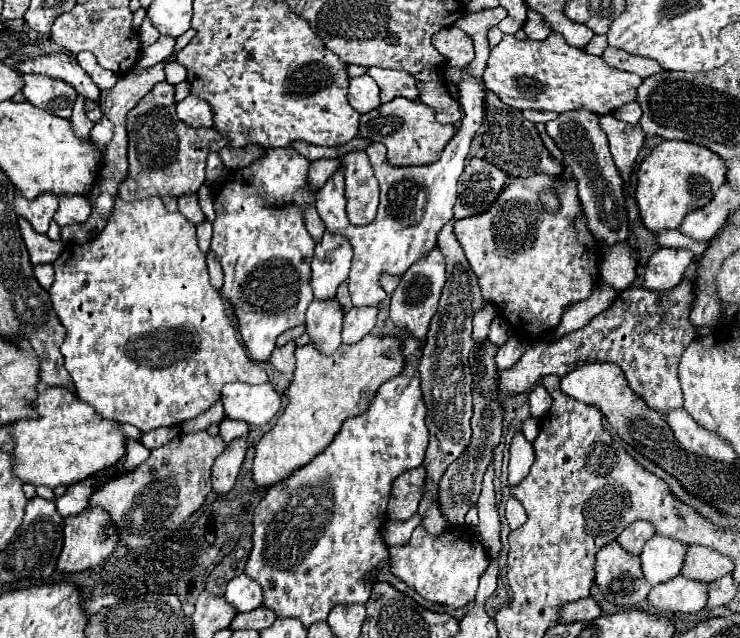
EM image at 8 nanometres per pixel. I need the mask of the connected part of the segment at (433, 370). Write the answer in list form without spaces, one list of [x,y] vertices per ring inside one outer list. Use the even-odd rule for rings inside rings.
[[[453,218],[450,223],[438,233],[438,247],[446,257],[447,281],[442,289],[438,313],[432,317],[430,331],[426,337],[426,345],[422,349],[420,359],[420,377],[422,377],[422,393],[428,407],[428,431],[430,431],[430,447],[424,459],[424,467],[428,471],[428,479],[424,485],[424,499],[420,501],[418,515],[412,515],[408,521],[392,521],[384,523],[382,537],[388,545],[402,545],[410,539],[416,525],[424,525],[430,535],[440,535],[446,527],[446,517],[438,505],[438,483],[444,475],[446,467],[456,461],[462,451],[470,443],[470,417],[473,415],[471,394],[472,373],[468,363],[468,353],[474,347],[472,341],[472,320],[474,313],[484,305],[484,297],[478,285],[478,278],[470,269],[470,263],[464,257],[462,247],[454,237]],[[422,517],[422,519],[420,519]]]

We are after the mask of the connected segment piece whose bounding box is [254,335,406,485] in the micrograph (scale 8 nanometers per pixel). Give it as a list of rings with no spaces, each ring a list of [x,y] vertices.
[[[366,335],[354,345],[340,345],[336,353],[320,355],[312,343],[296,349],[296,373],[288,387],[290,403],[276,425],[260,439],[254,457],[254,481],[272,485],[314,459],[350,417],[362,415],[378,387],[404,369],[402,341],[396,337]]]

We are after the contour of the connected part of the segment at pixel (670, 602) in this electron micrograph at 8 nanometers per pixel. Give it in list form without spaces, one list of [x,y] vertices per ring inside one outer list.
[[[684,575],[654,585],[648,595],[650,605],[670,613],[698,613],[708,603],[708,583],[692,581]]]

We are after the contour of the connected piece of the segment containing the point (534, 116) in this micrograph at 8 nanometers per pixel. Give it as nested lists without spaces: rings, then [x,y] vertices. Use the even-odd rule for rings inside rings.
[[[530,109],[522,111],[522,115],[532,123],[548,123],[558,117],[558,113],[554,113],[554,111],[530,111]]]

